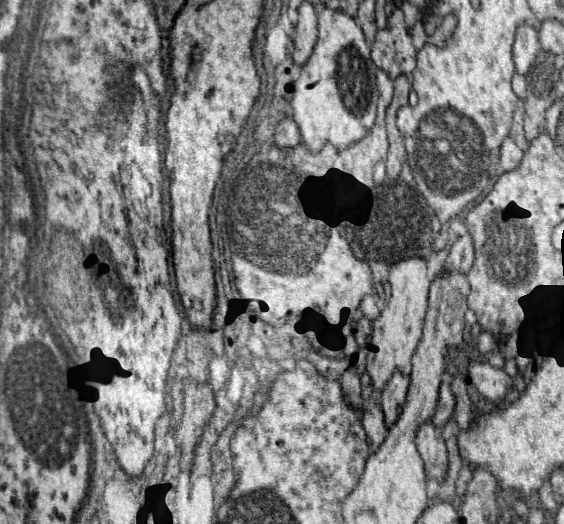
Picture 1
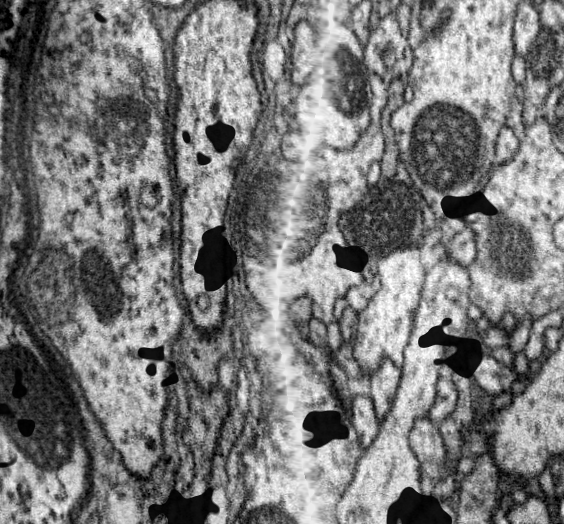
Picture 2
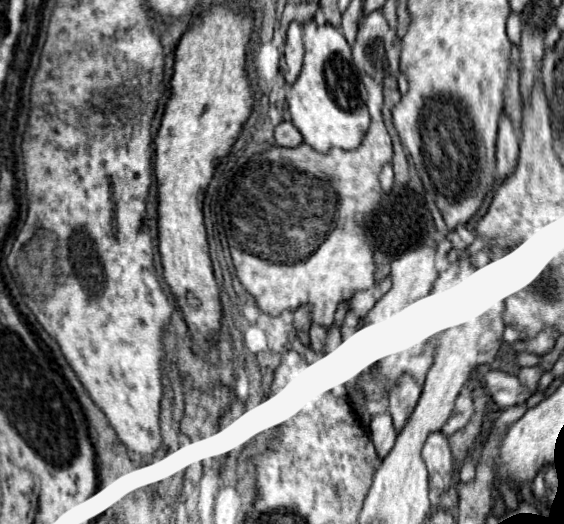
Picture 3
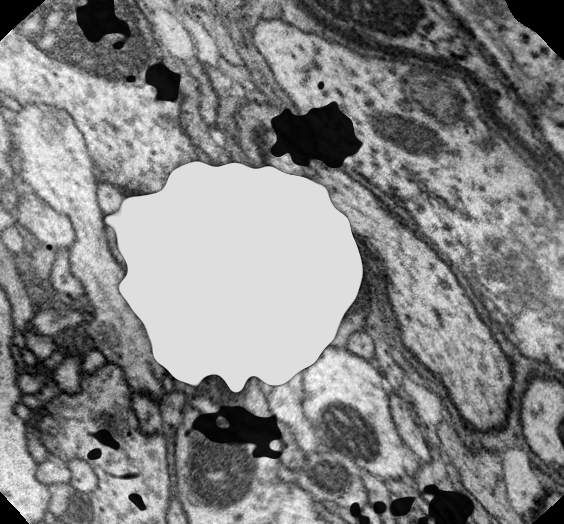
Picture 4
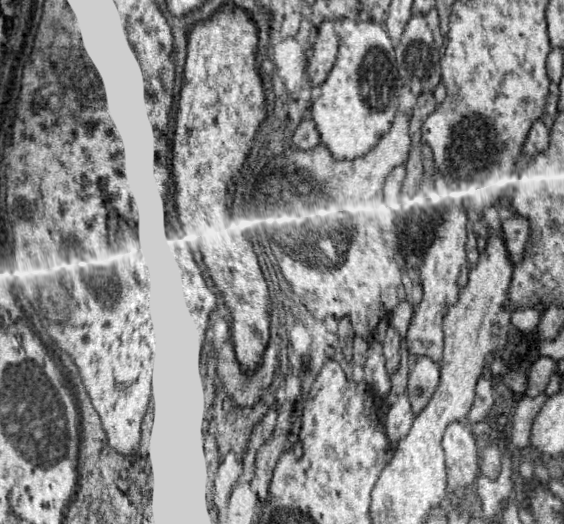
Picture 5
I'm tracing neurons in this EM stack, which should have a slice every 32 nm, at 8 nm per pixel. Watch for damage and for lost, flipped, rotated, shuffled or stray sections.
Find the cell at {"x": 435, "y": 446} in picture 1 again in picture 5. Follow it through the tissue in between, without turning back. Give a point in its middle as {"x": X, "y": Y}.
{"x": 460, "y": 451}

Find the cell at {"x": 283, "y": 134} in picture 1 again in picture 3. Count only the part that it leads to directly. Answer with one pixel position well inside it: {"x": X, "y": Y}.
{"x": 288, "y": 136}

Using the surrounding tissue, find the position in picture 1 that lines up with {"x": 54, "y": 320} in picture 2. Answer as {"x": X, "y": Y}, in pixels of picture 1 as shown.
{"x": 71, "y": 316}

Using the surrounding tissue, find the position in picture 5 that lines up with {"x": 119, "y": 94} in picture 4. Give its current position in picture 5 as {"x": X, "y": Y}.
{"x": 316, "y": 499}

